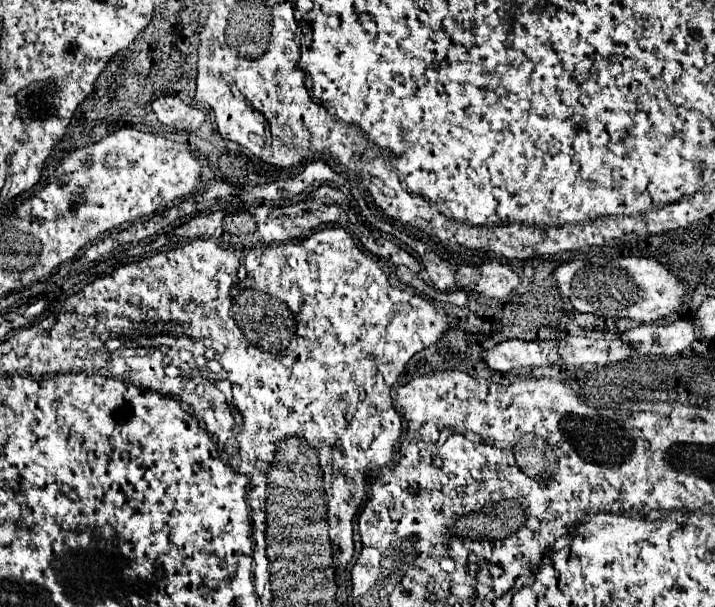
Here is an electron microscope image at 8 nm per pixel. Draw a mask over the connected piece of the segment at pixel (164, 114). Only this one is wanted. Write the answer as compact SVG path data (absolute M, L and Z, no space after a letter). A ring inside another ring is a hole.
M158 97L152 109L162 125L178 131L194 131L204 123L204 113L196 107L188 107L178 97Z

